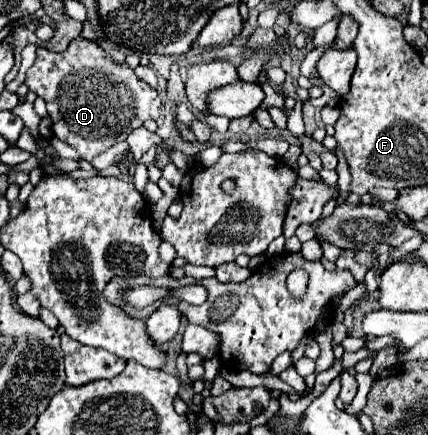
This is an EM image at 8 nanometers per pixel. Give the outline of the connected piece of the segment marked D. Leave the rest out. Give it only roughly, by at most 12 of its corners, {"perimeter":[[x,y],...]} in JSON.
{"perimeter":[[96,42],[40,46],[24,84],[92,162],[162,100]]}

